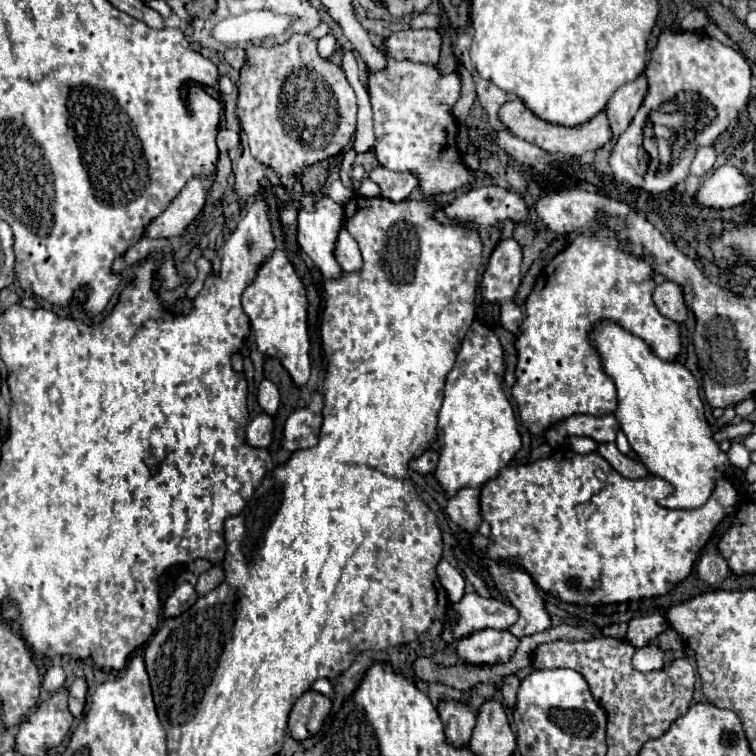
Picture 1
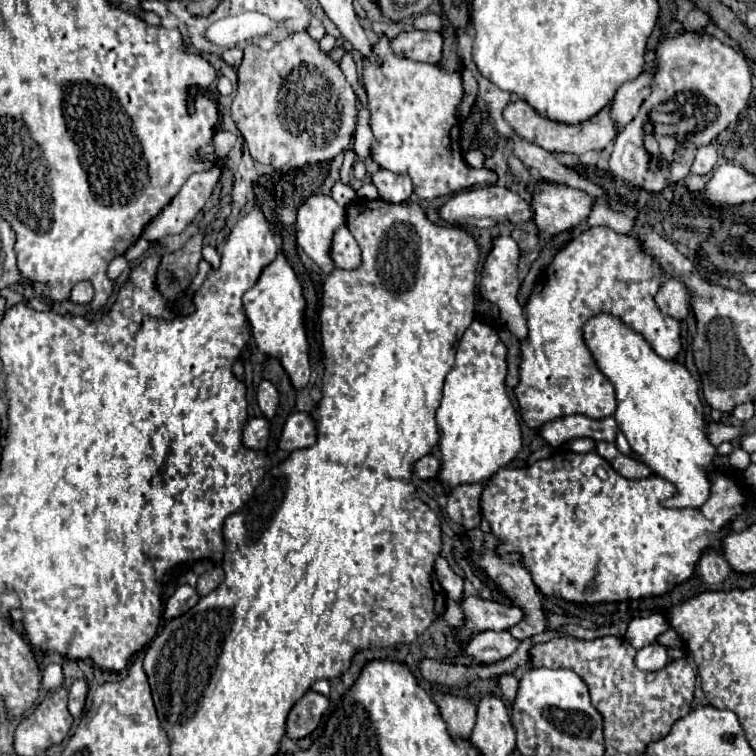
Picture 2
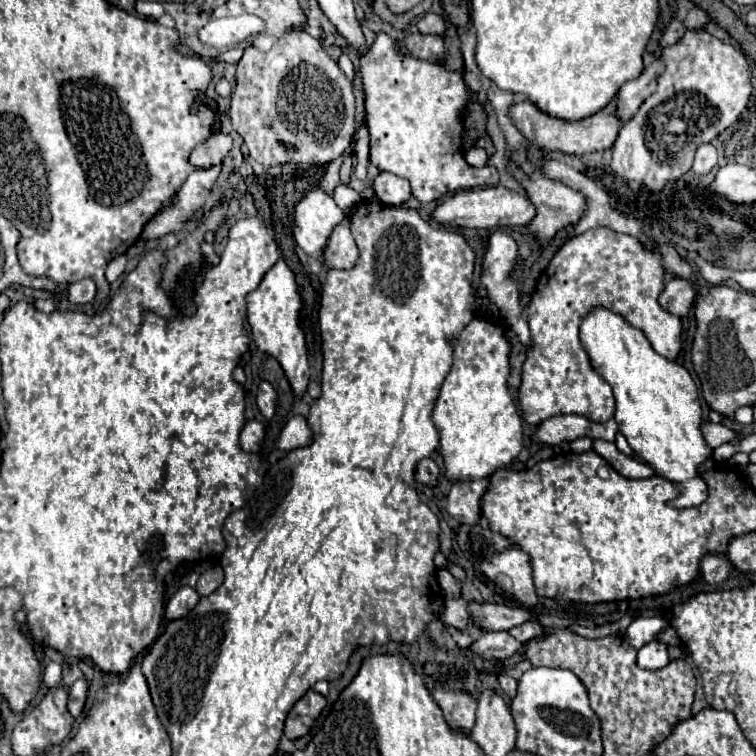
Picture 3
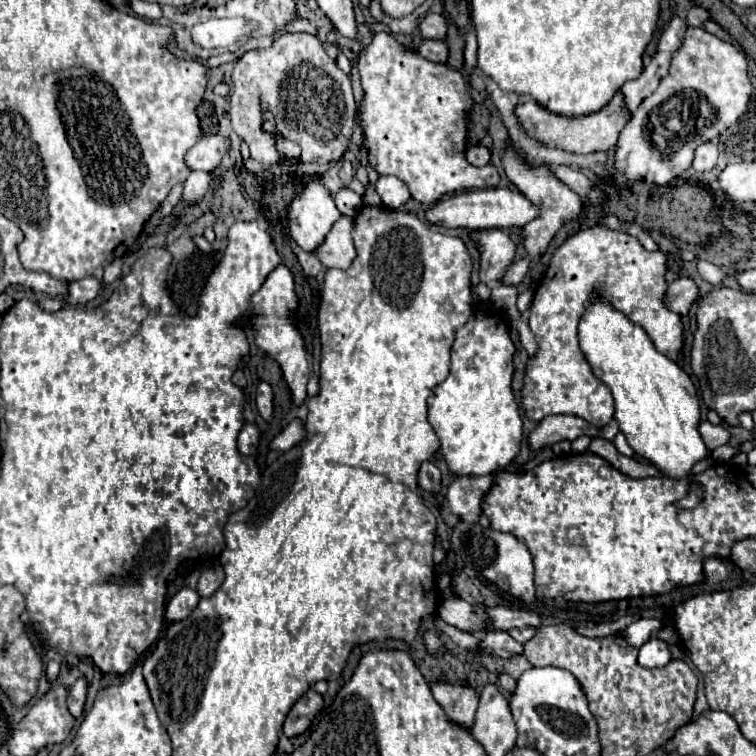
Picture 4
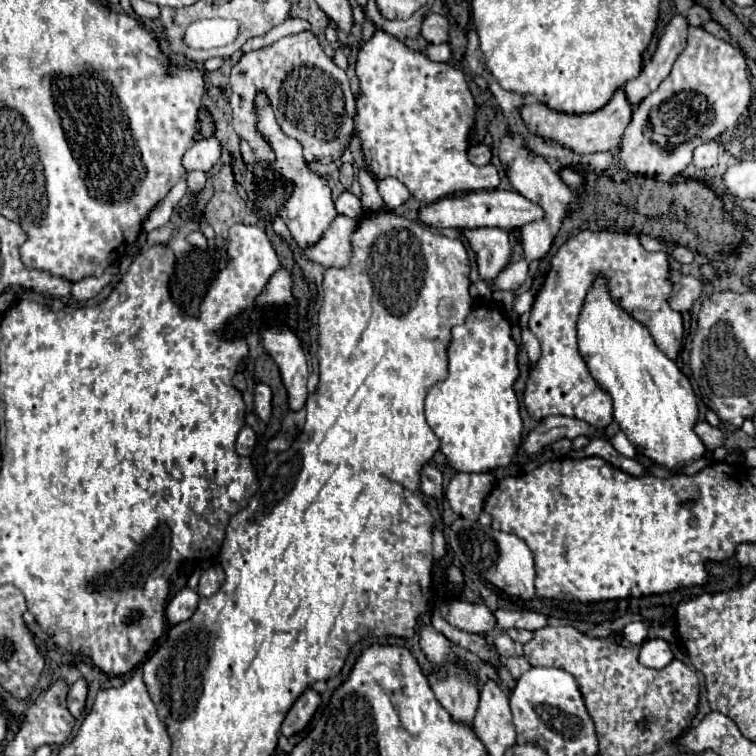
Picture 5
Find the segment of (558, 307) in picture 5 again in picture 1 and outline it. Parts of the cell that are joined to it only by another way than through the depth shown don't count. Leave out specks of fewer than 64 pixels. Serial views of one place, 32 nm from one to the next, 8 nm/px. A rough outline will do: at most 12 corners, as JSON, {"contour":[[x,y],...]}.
{"contour":[[580,234],[526,300],[510,394],[532,438],[616,412],[590,342],[612,320],[660,360],[680,326],[654,270]]}

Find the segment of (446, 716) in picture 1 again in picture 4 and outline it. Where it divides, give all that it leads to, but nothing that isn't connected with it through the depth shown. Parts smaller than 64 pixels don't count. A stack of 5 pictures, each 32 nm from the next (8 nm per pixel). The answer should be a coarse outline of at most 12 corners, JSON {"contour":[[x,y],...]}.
{"contour":[[434,682],[434,700],[450,722],[472,728],[472,688]]}

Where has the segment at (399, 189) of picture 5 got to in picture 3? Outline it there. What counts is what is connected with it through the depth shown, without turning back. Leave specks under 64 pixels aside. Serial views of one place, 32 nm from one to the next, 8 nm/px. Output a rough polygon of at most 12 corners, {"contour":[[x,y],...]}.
{"contour":[[390,172],[374,178],[378,200],[400,206],[410,198],[410,182]]}

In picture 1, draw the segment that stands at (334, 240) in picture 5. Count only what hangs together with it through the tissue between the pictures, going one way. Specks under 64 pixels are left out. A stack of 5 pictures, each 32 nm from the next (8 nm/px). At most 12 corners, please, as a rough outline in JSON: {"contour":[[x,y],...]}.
{"contour":[[342,228],[336,258],[344,272],[358,272],[362,256],[356,240]]}

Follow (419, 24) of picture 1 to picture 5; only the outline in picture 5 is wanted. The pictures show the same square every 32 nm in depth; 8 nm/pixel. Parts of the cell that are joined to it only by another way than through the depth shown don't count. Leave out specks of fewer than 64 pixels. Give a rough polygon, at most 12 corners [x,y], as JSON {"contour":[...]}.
{"contour":[[428,14],[420,36],[432,44],[448,40],[448,18]]}

